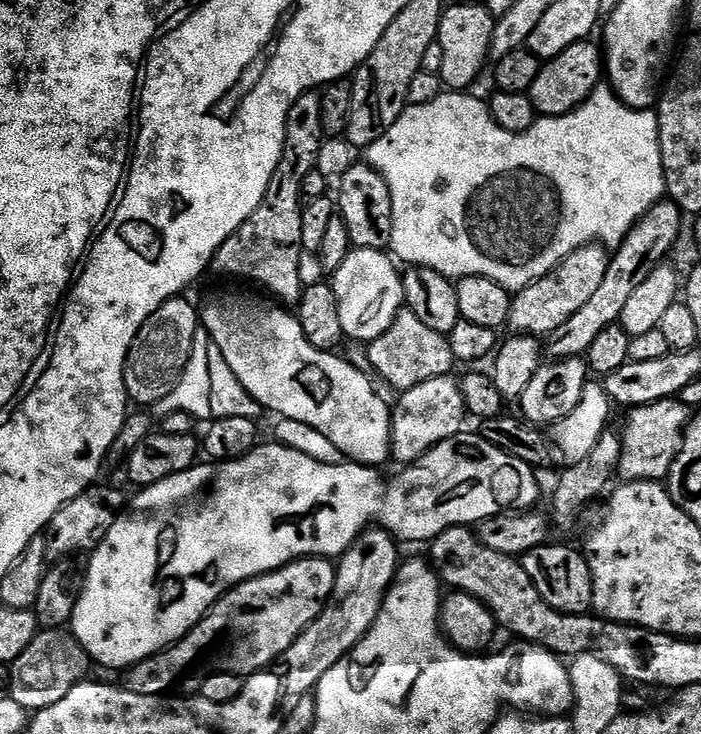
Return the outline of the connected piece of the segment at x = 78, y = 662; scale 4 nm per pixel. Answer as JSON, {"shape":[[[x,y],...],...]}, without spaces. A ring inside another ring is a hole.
{"shape":[[[58,628],[37,631],[34,642],[26,646],[22,658],[18,658],[10,666],[12,670],[10,699],[18,702],[18,706],[29,710],[54,706],[54,702],[66,698],[66,694],[70,694],[74,686],[84,683],[89,675],[88,664],[90,665],[88,651],[76,641],[71,631]]]}

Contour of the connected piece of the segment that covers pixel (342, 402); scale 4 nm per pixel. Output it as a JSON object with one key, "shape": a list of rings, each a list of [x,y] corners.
{"shape":[[[224,296],[202,308],[202,328],[207,332],[209,341],[222,350],[234,377],[261,409],[281,412],[284,415],[281,417],[293,425],[305,424],[313,428],[317,437],[325,441],[328,439],[344,455],[341,457],[353,464],[383,465],[383,460],[387,461],[392,451],[392,413],[390,404],[376,393],[375,386],[368,381],[369,373],[358,371],[347,358],[335,351],[323,352],[310,346],[295,315],[283,307],[275,307],[271,308],[264,300],[251,300],[248,296]]]}

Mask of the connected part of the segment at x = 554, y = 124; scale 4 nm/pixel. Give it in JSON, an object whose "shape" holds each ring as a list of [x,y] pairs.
{"shape":[[[601,86],[594,89],[590,98],[582,102],[573,112],[564,116],[540,116],[530,130],[511,132],[502,130],[498,122],[494,122],[492,112],[487,103],[476,96],[468,96],[464,90],[448,90],[438,98],[425,104],[414,104],[405,107],[403,114],[366,150],[368,167],[380,173],[390,190],[392,203],[392,242],[391,251],[397,261],[405,260],[405,265],[417,268],[438,270],[438,274],[449,278],[461,276],[481,276],[498,282],[503,288],[519,290],[530,286],[535,280],[549,276],[574,250],[587,244],[597,242],[605,246],[619,246],[626,238],[628,231],[647,214],[655,204],[665,199],[664,167],[662,166],[662,150],[660,149],[660,127],[656,121],[656,113],[643,108],[631,108],[622,103],[611,87]]]}

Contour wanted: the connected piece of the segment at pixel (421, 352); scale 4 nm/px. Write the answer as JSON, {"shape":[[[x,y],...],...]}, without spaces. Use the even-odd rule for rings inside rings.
{"shape":[[[401,310],[390,323],[390,328],[381,337],[374,338],[366,348],[370,358],[370,366],[375,375],[380,375],[397,393],[408,392],[414,386],[422,386],[422,382],[430,382],[439,376],[447,376],[457,367],[454,350],[450,350],[450,342],[445,333],[430,330],[418,314]]]}

